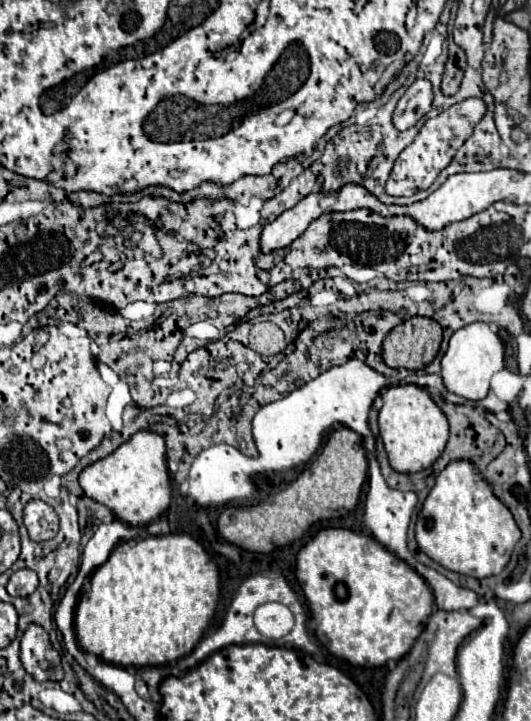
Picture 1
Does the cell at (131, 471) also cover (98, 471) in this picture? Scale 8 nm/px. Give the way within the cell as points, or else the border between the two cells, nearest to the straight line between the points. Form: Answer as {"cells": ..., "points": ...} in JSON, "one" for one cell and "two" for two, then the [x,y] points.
{"cells":"one","points":[[104,480]]}

